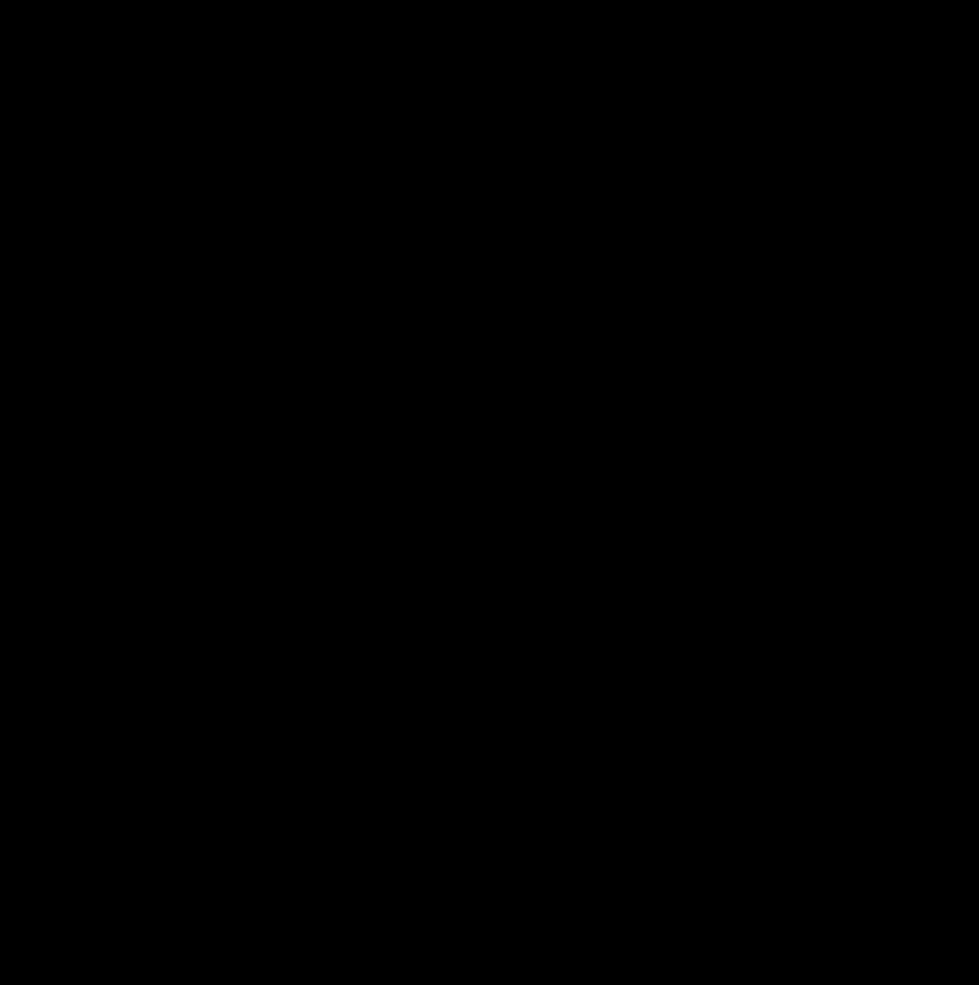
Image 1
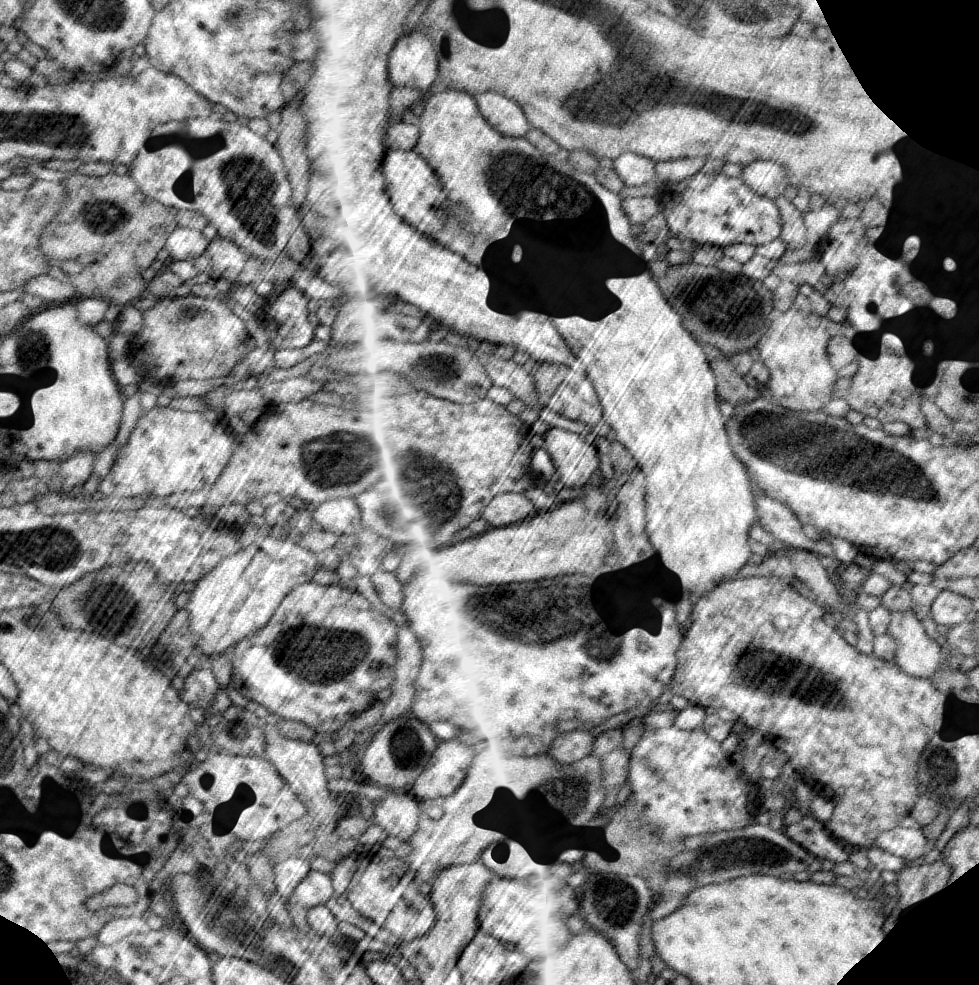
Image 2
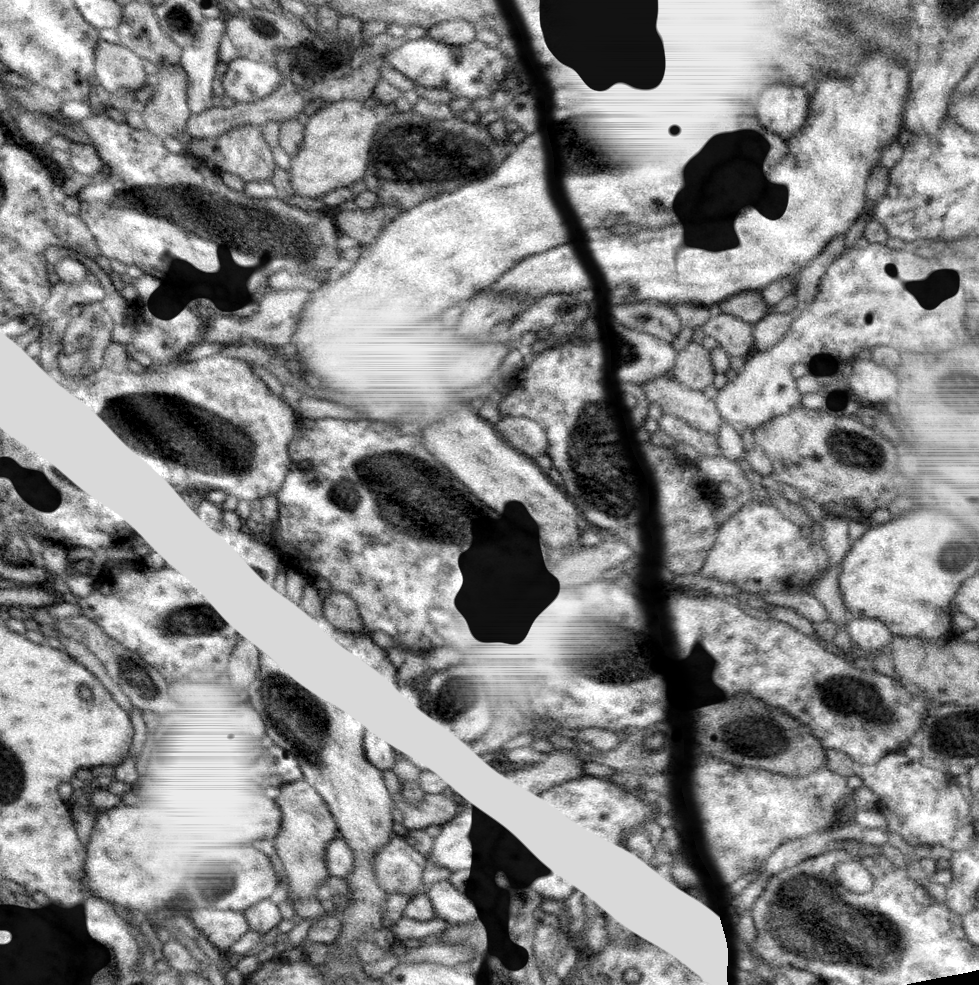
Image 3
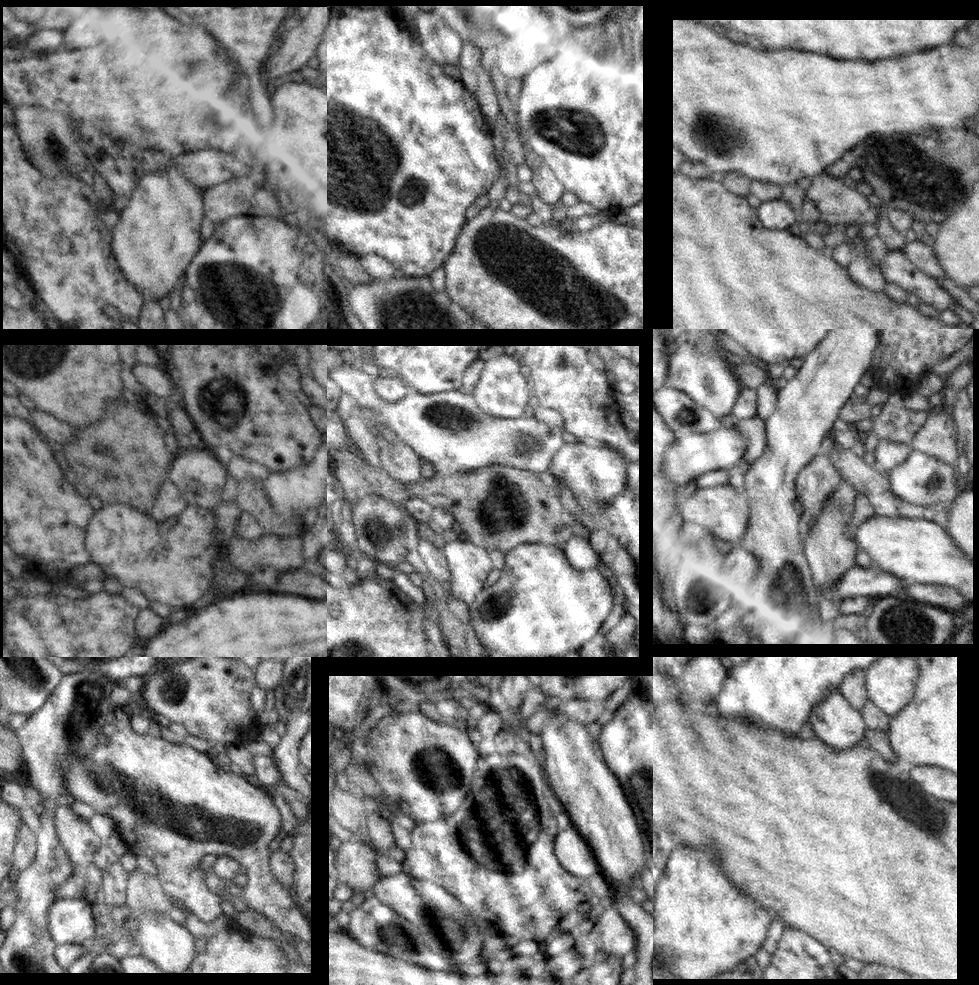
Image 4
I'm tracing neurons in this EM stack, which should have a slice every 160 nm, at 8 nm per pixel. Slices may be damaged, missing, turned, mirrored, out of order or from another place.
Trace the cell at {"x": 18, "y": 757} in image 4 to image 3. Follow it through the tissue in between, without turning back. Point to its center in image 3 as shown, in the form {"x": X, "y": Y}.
{"x": 364, "y": 225}

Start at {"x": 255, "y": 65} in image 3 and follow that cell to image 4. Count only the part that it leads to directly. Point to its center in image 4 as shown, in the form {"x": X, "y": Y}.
{"x": 70, "y": 922}

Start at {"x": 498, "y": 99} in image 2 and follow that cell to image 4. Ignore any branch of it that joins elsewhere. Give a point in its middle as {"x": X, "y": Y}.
{"x": 936, "y": 782}

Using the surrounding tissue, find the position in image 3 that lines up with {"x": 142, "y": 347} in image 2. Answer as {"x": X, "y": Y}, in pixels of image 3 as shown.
{"x": 871, "y": 483}

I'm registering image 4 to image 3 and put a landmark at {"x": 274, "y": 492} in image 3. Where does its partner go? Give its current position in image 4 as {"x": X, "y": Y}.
{"x": 479, "y": 205}

